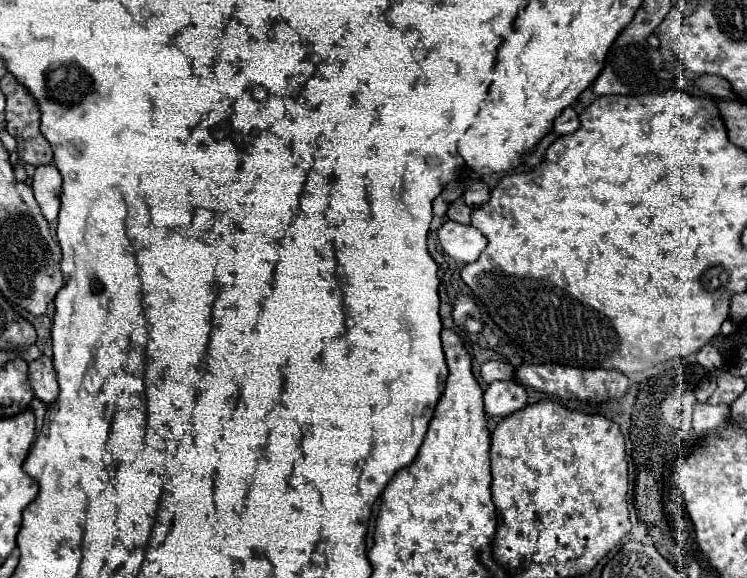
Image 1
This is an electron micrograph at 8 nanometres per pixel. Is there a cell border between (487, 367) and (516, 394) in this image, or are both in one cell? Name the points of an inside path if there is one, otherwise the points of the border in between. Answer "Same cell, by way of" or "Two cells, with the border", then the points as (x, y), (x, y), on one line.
Two cells, with the border (489, 385), (492, 382), (498, 380), (508, 381), (515, 379)

